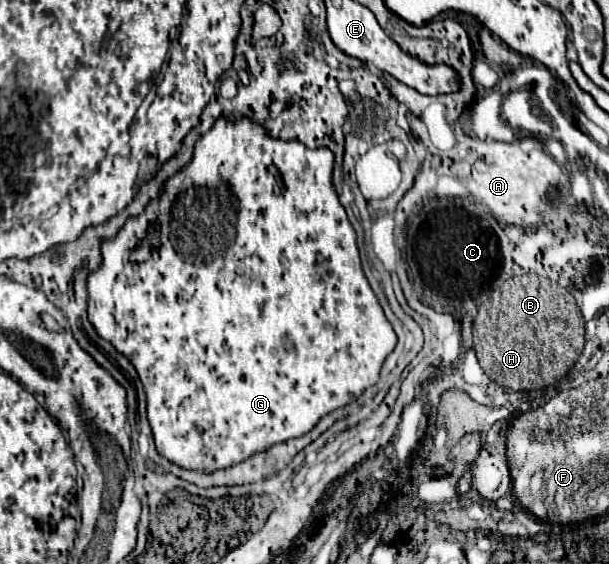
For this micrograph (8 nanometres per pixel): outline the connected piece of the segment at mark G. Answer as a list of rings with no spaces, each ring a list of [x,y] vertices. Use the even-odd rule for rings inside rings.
[[[218,117],[216,123],[212,125],[212,129],[210,129],[208,133],[204,133],[204,135],[198,137],[198,141],[196,141],[196,145],[194,145],[192,161],[190,161],[186,167],[182,167],[178,173],[174,173],[172,177],[168,177],[168,179],[164,181],[164,185],[162,185],[162,195],[156,197],[156,199],[152,199],[152,201],[146,205],[146,209],[144,209],[138,217],[130,217],[130,219],[122,225],[122,229],[116,233],[114,239],[102,239],[102,241],[100,241],[102,265],[100,265],[96,271],[90,271],[88,277],[86,277],[88,319],[90,319],[90,323],[94,325],[96,333],[98,333],[102,339],[110,341],[110,343],[116,347],[116,351],[122,353],[124,357],[128,357],[128,359],[132,361],[132,365],[136,367],[136,371],[138,371],[138,375],[140,375],[140,381],[142,381],[142,385],[144,385],[144,391],[146,391],[146,409],[148,409],[148,421],[150,421],[150,427],[152,427],[156,451],[158,451],[162,457],[166,457],[172,465],[178,465],[178,467],[184,467],[184,469],[190,469],[190,471],[202,471],[202,473],[214,473],[214,471],[218,471],[218,469],[226,469],[226,467],[230,467],[230,465],[238,465],[238,463],[250,459],[254,453],[266,451],[268,447],[272,447],[272,445],[276,445],[276,443],[282,443],[282,441],[288,441],[288,439],[306,435],[310,429],[314,429],[314,425],[320,421],[322,415],[332,413],[334,409],[338,409],[338,407],[342,407],[342,405],[348,405],[350,401],[354,401],[356,397],[360,397],[368,387],[372,387],[372,385],[378,381],[380,367],[382,367],[384,359],[394,351],[394,347],[396,347],[396,343],[398,343],[398,337],[396,337],[396,333],[394,333],[390,321],[386,319],[386,315],[384,315],[384,311],[382,311],[382,307],[380,307],[380,303],[378,303],[378,299],[376,299],[372,287],[368,285],[368,279],[366,279],[364,271],[362,271],[360,255],[358,255],[358,247],[356,247],[356,231],[354,231],[354,227],[350,225],[350,221],[348,221],[348,217],[346,217],[346,211],[344,211],[344,207],[342,207],[342,203],[340,203],[340,199],[338,199],[338,193],[336,193],[336,189],[334,189],[334,183],[332,183],[332,167],[334,167],[334,153],[330,153],[330,149],[308,149],[308,147],[302,145],[300,141],[274,139],[274,137],[270,137],[270,135],[266,133],[264,125],[260,125],[260,123],[256,123],[256,121],[248,119],[248,117],[242,117],[242,119],[236,119],[236,121],[228,121],[226,117]],[[268,163],[274,163],[274,167],[280,163],[280,167],[278,167],[278,171],[280,171],[278,177],[276,177],[274,173],[270,173]],[[222,181],[226,181],[226,183],[232,185],[232,189],[234,189],[238,201],[234,201],[234,193],[226,193],[226,189],[218,189],[218,193],[206,193],[206,189],[190,189],[190,193],[182,193],[182,201],[174,201],[176,195],[178,195],[180,191],[184,191],[184,189],[188,189],[188,187],[192,187],[192,185],[216,187],[216,185],[220,185]],[[152,219],[158,223],[158,233],[160,233],[158,247],[152,247],[150,255],[148,255],[144,261],[134,261],[134,259],[130,259],[130,251],[138,247],[138,243],[142,241],[142,237],[144,237],[144,233],[146,233],[146,229],[148,229],[148,223],[150,223]],[[174,245],[182,245],[184,259],[182,259],[182,255],[174,249]]]

